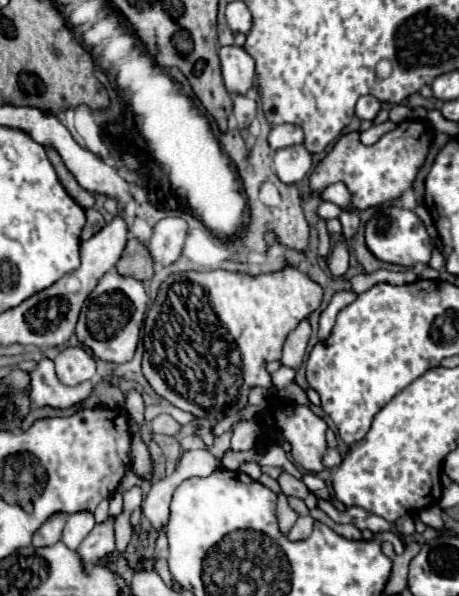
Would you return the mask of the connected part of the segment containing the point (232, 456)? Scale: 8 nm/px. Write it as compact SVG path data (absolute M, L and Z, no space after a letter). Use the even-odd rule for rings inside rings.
M251 449L251 451L245 451L245 453L227 451L227 453L225 453L225 457L221 459L221 463L223 463L223 467L225 467L225 469L235 471L235 469L239 469L239 465L241 465L243 461L257 461L257 459L259 459L259 457L253 453L253 449Z

